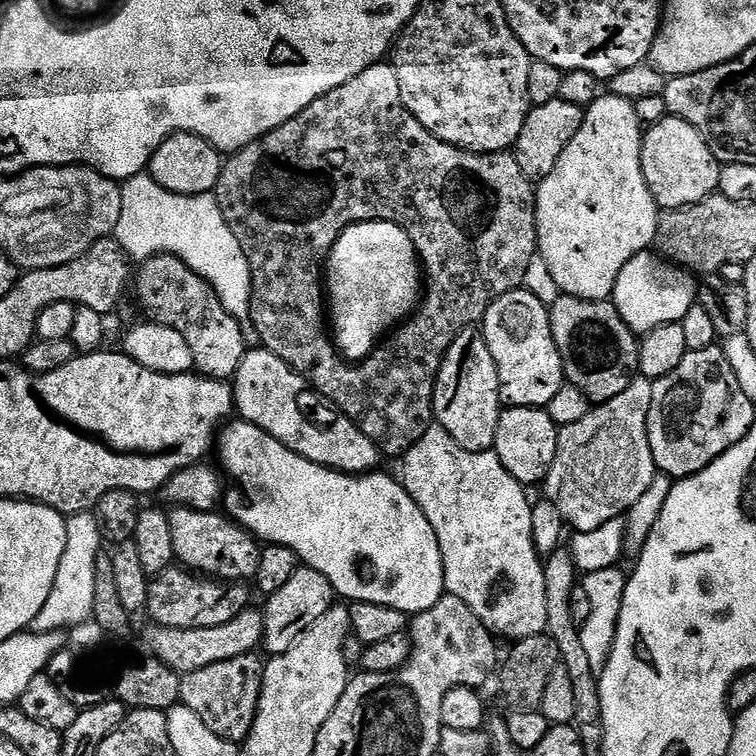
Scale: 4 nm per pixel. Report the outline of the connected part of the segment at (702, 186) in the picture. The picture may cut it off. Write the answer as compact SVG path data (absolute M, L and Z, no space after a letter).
M668 116L662 122L651 125L644 134L644 146L640 153L644 159L644 177L648 179L648 188L652 191L657 205L661 209L688 208L713 195L720 187L721 161L704 133L698 131L690 122L677 116Z

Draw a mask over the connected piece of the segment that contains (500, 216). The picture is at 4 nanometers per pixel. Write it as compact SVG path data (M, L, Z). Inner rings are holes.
M381 62L370 66L366 70L362 70L362 74L358 74L354 78L350 78L350 82L346 82L342 86L338 86L334 90L330 90L325 96L320 96L314 101L310 106L306 106L306 110L299 112L294 118L290 118L282 126L278 126L272 132L267 132L262 139L257 140L254 144L247 144L246 147L240 149L239 152L229 155L227 157L226 163L224 165L224 174L222 177L222 188L223 191L228 191L225 194L223 203L226 205L227 211L230 213L231 219L244 227L243 235L246 237L248 235L247 243L250 245L252 243L252 248L256 251L256 256L260 259L260 268L258 264L258 276L264 279L264 285L259 285L258 295L254 300L254 316L256 312L256 328L265 336L267 347L271 348L272 351L276 352L291 366L295 368L301 376L305 377L309 385L312 384L316 388L320 388L320 392L328 400L333 400L350 419L356 420L355 427L362 433L366 434L373 440L376 444L379 444L381 449L385 453L388 452L396 458L403 457L405 452L408 452L413 448L416 443L426 434L426 430L432 427L434 423L434 398L436 397L436 383L440 380L440 371L444 368L444 360L448 356L448 350L452 347L452 343L456 340L461 339L465 335L464 331L467 330L471 324L479 325L483 321L484 315L488 313L488 307L492 305L493 300L497 300L499 296L505 296L508 292L515 292L517 289L523 285L526 274L530 270L530 266L538 258L538 241L536 238L536 188L534 187L533 181L529 180L528 175L522 170L522 166L518 166L515 155L509 154L508 152L498 152L495 154L481 154L478 152L467 152L465 148L455 148L453 144L447 144L438 139L438 137L432 133L430 130L426 130L426 126L422 126L422 122L418 122L418 118L414 118L414 114L406 106L404 101L404 95L402 94L402 82L398 78L398 70L396 69L395 63L392 62ZM371 220L385 220L391 224L398 225L399 228L403 228L407 232L408 237L412 239L412 244L416 247L416 255L422 265L423 271L426 273L426 295L423 297L422 303L419 305L418 311L411 318L404 321L403 324L399 325L391 333L390 339L387 342L381 343L377 347L376 351L372 355L368 356L367 359L353 362L344 358L343 355L338 351L337 345L334 343L333 337L330 335L330 316L326 311L326 265L328 263L329 256L332 255L332 248L338 242L338 238L341 234L347 230L350 226L355 224L365 224Z

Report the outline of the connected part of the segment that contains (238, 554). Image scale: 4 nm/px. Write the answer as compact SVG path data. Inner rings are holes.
M176 506L171 509L176 555L183 567L220 582L248 582L256 577L264 552L259 539L235 519L220 516L219 511L203 512Z

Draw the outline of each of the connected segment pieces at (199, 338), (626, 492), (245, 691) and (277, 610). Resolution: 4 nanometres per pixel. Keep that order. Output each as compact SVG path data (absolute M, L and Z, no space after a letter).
M160 255L150 257L139 265L134 276L134 292L144 300L152 300L148 304L148 312L153 321L165 324L174 330L178 330L190 342L190 348L196 358L196 368L203 375L225 382L231 381L236 375L238 366L242 366L244 356L250 351L250 343L244 337L244 328L239 319L228 313L226 306L221 302L212 285L208 284L200 275L193 270L185 260L176 256Z
M637 378L632 381L618 398L610 398L604 404L593 407L582 422L574 422L569 428L560 433L560 452L556 455L556 468L560 481L556 484L554 499L569 525L573 524L576 532L598 530L598 526L606 526L606 522L621 519L631 512L632 507L650 490L658 475L654 462L654 454L650 450L650 434L648 433L648 419L650 406L654 398L652 381Z
M259 655L230 658L230 662L214 662L214 666L206 666L203 670L194 670L184 676L183 704L194 714L198 714L204 721L215 728L222 738L233 742L243 742L251 735L256 723L256 713L260 711L260 697L264 694L265 661L259 660Z
M302 566L296 571L294 578L290 578L290 582L282 586L282 590L271 593L267 600L268 608L264 613L268 626L264 631L263 647L269 648L272 656L281 656L290 651L330 611L337 603L338 593L321 572Z

